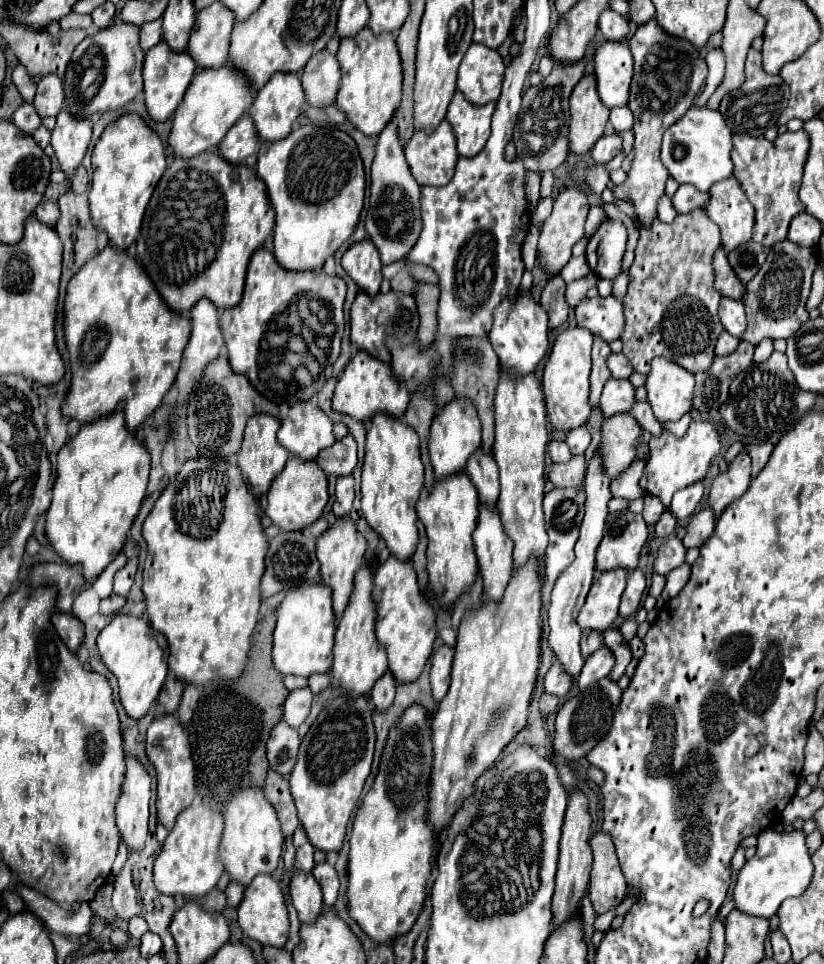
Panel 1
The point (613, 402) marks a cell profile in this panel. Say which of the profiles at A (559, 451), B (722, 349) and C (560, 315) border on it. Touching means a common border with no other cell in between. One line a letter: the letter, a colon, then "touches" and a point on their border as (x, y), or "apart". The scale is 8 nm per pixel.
A: apart
B: apart
C: apart

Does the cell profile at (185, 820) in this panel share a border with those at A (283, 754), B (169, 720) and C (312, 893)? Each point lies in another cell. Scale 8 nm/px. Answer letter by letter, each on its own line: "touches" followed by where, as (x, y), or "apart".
A: apart
B: touches (178, 814)
C: apart

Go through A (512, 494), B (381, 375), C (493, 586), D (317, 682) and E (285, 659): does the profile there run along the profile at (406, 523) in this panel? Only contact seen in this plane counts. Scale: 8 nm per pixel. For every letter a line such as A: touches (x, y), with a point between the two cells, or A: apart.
A: apart
B: touches (385, 413)
C: apart
D: apart
E: apart

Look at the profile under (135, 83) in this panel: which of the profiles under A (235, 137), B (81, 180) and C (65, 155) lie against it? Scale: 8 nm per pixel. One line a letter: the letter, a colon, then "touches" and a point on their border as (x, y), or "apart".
A: apart
B: apart
C: touches (73, 114)

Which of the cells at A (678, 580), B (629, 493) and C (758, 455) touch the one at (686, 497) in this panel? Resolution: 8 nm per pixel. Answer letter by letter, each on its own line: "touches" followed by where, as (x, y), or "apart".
A: apart
B: apart
C: apart

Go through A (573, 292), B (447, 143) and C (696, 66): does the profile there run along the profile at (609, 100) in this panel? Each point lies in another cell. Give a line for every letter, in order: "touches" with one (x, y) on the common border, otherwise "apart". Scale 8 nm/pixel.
A: apart
B: apart
C: touches (633, 73)

